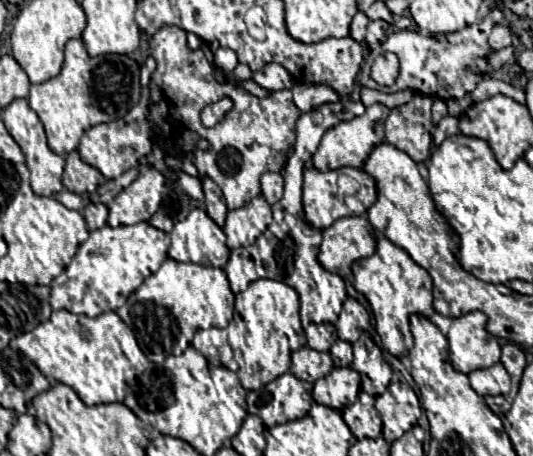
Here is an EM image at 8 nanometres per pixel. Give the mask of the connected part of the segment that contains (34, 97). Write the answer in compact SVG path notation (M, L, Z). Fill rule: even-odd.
M74 38L64 48L62 72L42 84L30 86L28 104L44 124L48 146L64 156L78 148L86 128L116 120L140 102L140 66L130 56L88 56L80 38Z

